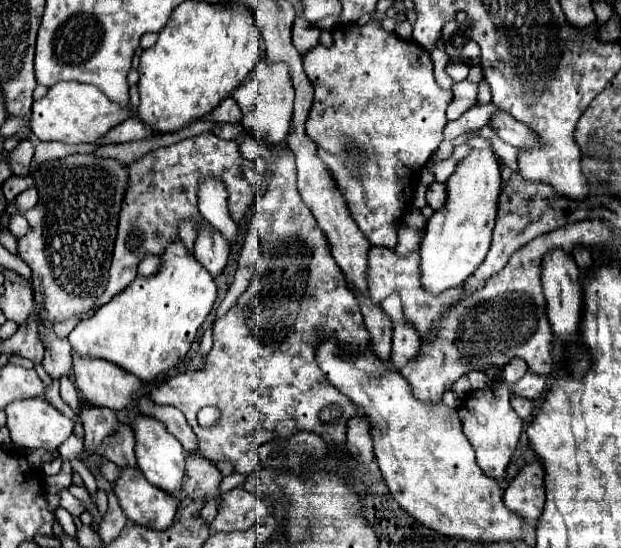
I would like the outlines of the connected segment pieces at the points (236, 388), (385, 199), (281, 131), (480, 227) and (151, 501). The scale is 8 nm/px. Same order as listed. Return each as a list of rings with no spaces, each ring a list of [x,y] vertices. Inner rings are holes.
[[[292,154],[274,156],[270,162],[270,170],[272,170],[272,178],[268,190],[256,202],[254,212],[250,216],[250,224],[260,236],[260,252],[264,258],[270,260],[266,274],[254,276],[246,292],[240,294],[240,298],[228,310],[228,314],[214,322],[214,346],[208,354],[206,370],[182,374],[182,382],[180,382],[180,374],[176,374],[150,392],[154,404],[174,406],[184,412],[188,424],[192,426],[192,430],[200,440],[200,452],[204,458],[212,462],[228,460],[234,464],[236,472],[242,474],[249,474],[260,468],[256,450],[258,428],[276,428],[276,426],[284,426],[286,430],[308,428],[320,434],[326,442],[344,444],[348,420],[354,414],[360,414],[362,410],[358,408],[358,404],[350,402],[346,394],[342,394],[336,386],[332,386],[328,378],[324,378],[316,362],[316,348],[318,342],[336,338],[338,346],[354,352],[354,356],[368,350],[366,348],[368,331],[358,301],[352,291],[348,290],[342,270],[336,266],[336,260],[332,258],[326,236],[322,234],[318,222],[314,220],[314,214],[302,202],[300,192],[296,188],[294,156]],[[206,404],[214,404],[220,408],[220,420],[210,428],[202,428],[196,422],[198,410]],[[328,404],[342,406],[342,418],[336,424],[322,424],[318,420],[318,412]]]
[[[370,20],[364,26],[348,24],[348,26],[340,26],[338,30],[334,30],[334,34],[332,34],[332,46],[318,44],[314,50],[310,50],[310,54],[304,56],[304,70],[308,74],[308,80],[312,82],[312,88],[314,88],[314,102],[312,102],[308,120],[306,120],[306,136],[318,144],[318,158],[330,170],[332,180],[336,182],[336,188],[340,190],[340,194],[346,200],[346,208],[350,210],[350,216],[356,220],[356,224],[360,226],[360,230],[364,232],[364,236],[368,238],[368,242],[370,244],[382,244],[382,246],[394,246],[396,244],[396,224],[406,214],[406,210],[412,206],[414,190],[416,190],[416,184],[420,180],[418,178],[420,174],[416,174],[416,172],[426,166],[426,162],[430,160],[430,156],[436,152],[436,148],[444,140],[442,130],[448,124],[448,120],[446,120],[446,108],[452,102],[452,92],[450,90],[442,90],[436,84],[434,70],[432,70],[432,58],[430,58],[430,54],[422,46],[414,44],[412,40],[400,38],[396,32],[384,30],[382,24],[374,22],[374,20]]]
[[[260,58],[252,74],[232,92],[232,98],[236,98],[244,118],[242,125],[252,136],[260,136],[270,146],[280,146],[290,130],[290,118],[292,118],[292,104],[294,104],[294,86],[290,78],[290,70],[284,62],[270,64],[266,58]]]
[[[472,138],[468,144],[472,146],[472,152],[458,162],[454,174],[446,182],[448,204],[434,212],[434,216],[426,222],[420,242],[420,284],[434,296],[448,288],[460,286],[484,262],[490,248],[502,182],[500,164],[486,140]]]
[[[138,468],[122,470],[122,476],[114,482],[114,492],[124,514],[134,524],[152,530],[168,530],[172,526],[178,506],[152,486]]]

